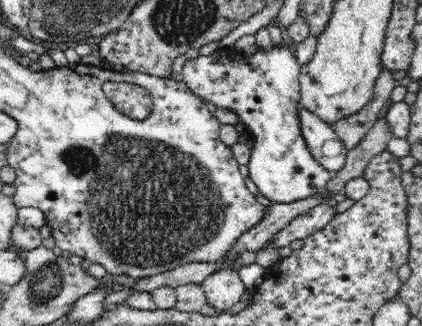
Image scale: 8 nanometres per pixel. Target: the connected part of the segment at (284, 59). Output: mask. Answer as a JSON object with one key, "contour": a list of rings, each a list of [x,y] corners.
{"contour":[[[286,40],[285,45],[275,45],[269,51],[257,51],[244,54],[235,49],[221,48],[209,55],[195,56],[188,59],[179,74],[179,79],[185,82],[191,91],[203,100],[235,112],[241,123],[244,123],[254,138],[248,165],[244,168],[246,176],[258,188],[259,197],[267,203],[293,203],[307,199],[312,195],[323,192],[333,173],[325,169],[313,157],[307,142],[301,134],[299,124],[299,73],[301,65],[295,58],[293,46]]]}

